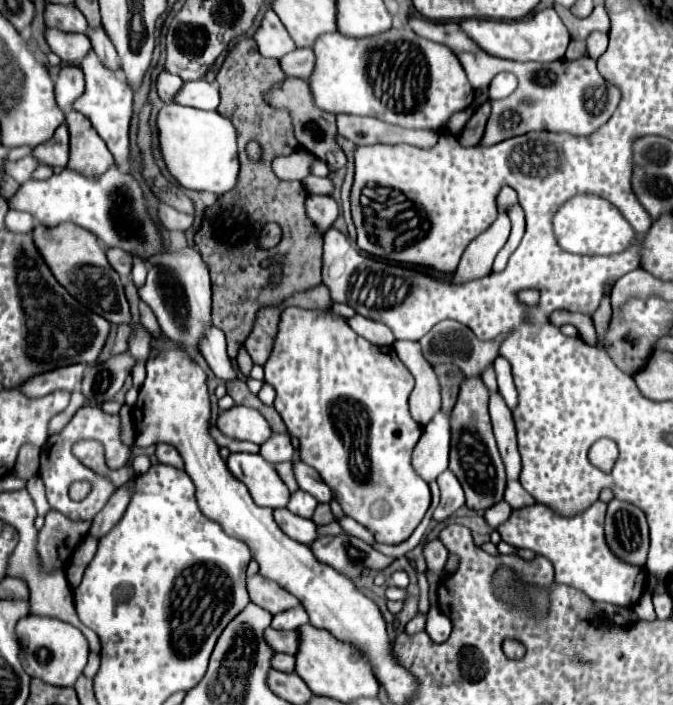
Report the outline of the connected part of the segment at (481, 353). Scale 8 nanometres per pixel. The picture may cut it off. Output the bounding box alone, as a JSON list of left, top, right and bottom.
[419,321,503,377]

